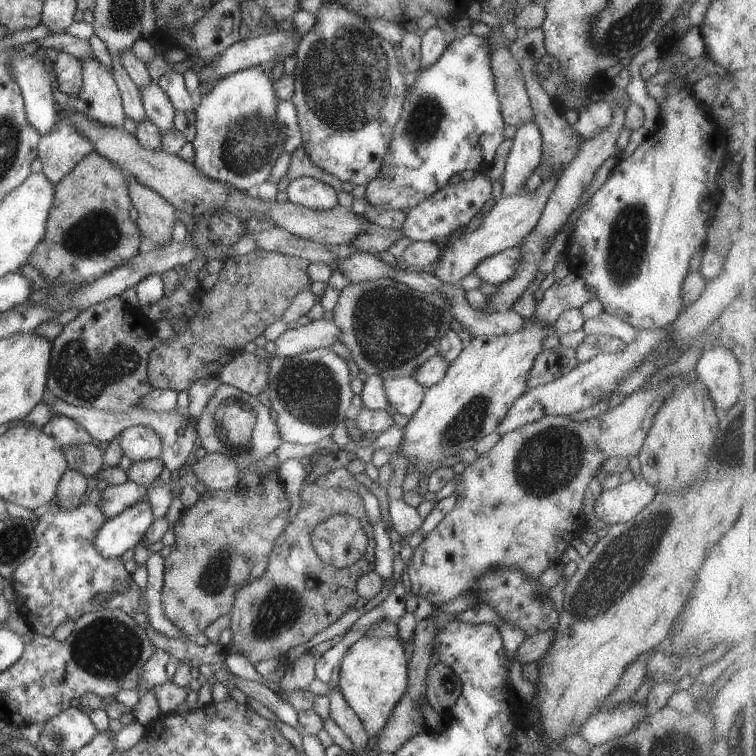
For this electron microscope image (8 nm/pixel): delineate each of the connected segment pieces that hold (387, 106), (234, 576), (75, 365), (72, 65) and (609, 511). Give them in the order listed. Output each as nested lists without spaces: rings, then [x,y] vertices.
[[[328,1],[328,4],[322,4],[319,12],[317,12],[315,22],[312,28],[300,38],[298,48],[295,52],[296,66],[292,71],[294,79],[294,92],[290,102],[293,104],[297,114],[297,125],[301,132],[301,147],[307,154],[308,160],[320,170],[331,174],[341,182],[350,182],[354,185],[365,187],[371,180],[374,180],[380,172],[383,158],[387,153],[388,145],[391,143],[392,131],[402,112],[404,96],[406,94],[404,86],[405,76],[401,76],[397,70],[397,63],[400,56],[397,50],[393,50],[393,46],[387,40],[381,39],[375,32],[368,28],[368,23],[364,20],[365,17],[357,15],[346,5],[339,5],[338,1]]]
[[[278,467],[275,471],[269,471],[266,475],[260,476],[260,480],[256,486],[253,488],[247,487],[235,487],[232,490],[218,489],[214,490],[211,488],[203,488],[199,490],[198,500],[191,506],[191,508],[184,509],[181,512],[177,521],[172,525],[170,530],[175,533],[175,542],[171,546],[171,553],[165,556],[163,560],[163,575],[162,575],[162,588],[160,595],[160,604],[162,607],[162,612],[165,618],[171,622],[177,631],[180,631],[187,638],[194,638],[199,632],[203,631],[213,620],[216,620],[219,616],[229,613],[232,608],[234,597],[236,593],[244,586],[253,583],[257,577],[259,577],[266,568],[269,554],[273,549],[275,540],[278,538],[281,532],[286,528],[288,524],[288,510],[290,506],[289,498],[287,492],[278,478]]]
[[[114,295],[109,299],[100,301],[95,305],[83,309],[82,312],[73,318],[71,322],[63,326],[61,333],[52,341],[52,348],[50,353],[50,360],[48,365],[47,383],[43,394],[44,400],[47,401],[48,397],[58,399],[66,404],[93,409],[100,409],[101,411],[108,411],[111,413],[124,412],[130,407],[135,407],[137,400],[147,393],[151,386],[148,384],[147,368],[148,368],[148,355],[155,346],[159,346],[163,340],[155,336],[154,322],[149,321],[140,311],[139,308],[132,308],[129,304],[123,302],[119,295]]]
[[[57,52],[57,58],[52,63],[53,80],[57,83],[57,90],[65,95],[77,95],[82,86],[82,62],[75,56]]]
[[[638,475],[616,488],[601,491],[594,502],[593,512],[606,526],[625,523],[646,508],[656,492],[652,485]]]

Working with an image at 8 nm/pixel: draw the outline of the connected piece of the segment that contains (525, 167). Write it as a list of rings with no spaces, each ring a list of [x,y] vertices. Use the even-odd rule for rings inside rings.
[[[532,120],[515,125],[515,136],[505,158],[502,181],[502,196],[522,194],[519,190],[534,172],[542,154],[542,139],[537,124]]]

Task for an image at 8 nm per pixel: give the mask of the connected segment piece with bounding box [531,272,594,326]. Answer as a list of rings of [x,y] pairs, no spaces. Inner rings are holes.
[[[569,272],[545,290],[543,298],[535,305],[531,320],[552,326],[563,312],[579,309],[592,299],[593,292],[584,284],[583,278]]]

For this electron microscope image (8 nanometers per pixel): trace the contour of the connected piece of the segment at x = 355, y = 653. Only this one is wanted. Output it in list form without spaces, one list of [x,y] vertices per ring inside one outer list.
[[[364,634],[347,648],[338,666],[337,688],[368,736],[375,737],[381,731],[391,710],[404,694],[408,680],[408,662],[401,643],[402,640],[397,635],[379,639]]]

